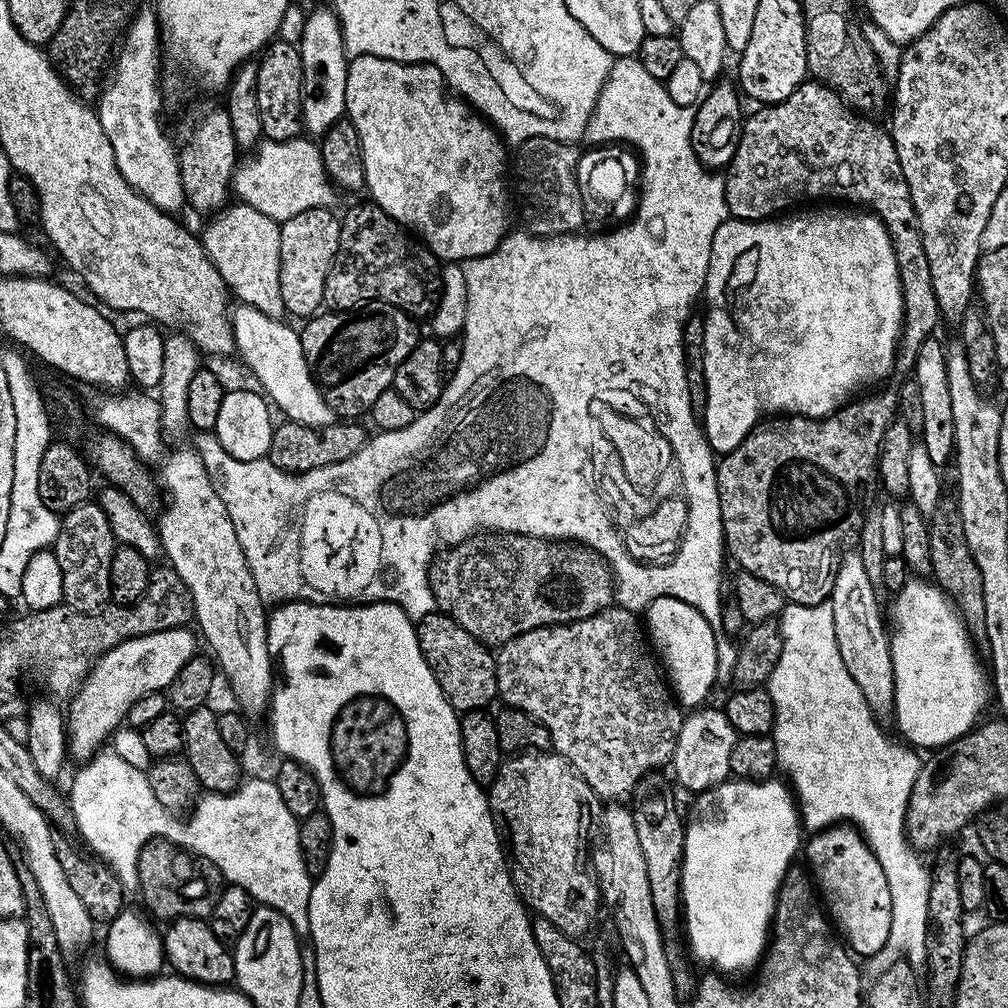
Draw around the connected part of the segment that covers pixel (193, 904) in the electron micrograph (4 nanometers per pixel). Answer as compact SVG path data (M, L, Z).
M163 838L153 840L142 850L138 858L138 878L139 895L144 896L144 904L149 909L144 908L157 921L160 919L164 920L163 922L171 922L183 916L209 917L226 884L214 862Z

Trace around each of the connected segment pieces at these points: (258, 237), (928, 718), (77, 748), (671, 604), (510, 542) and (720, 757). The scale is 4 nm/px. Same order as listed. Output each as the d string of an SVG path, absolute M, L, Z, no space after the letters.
M233 203L215 213L202 231L202 243L208 257L214 262L224 285L240 304L249 304L254 310L262 310L274 320L285 315L280 293L280 224L266 218L249 204Z
M910 578L904 583L902 590L895 593L893 600L896 601L892 604L892 616L890 612L890 639L894 674L892 706L896 728L905 736L901 737L917 749L947 749L977 727L978 721L985 715L983 712L988 700L990 704L990 680L986 675L985 665L983 668L976 657L978 652L964 627L964 619L939 584L928 578Z
M187 627L171 628L165 632L155 632L149 636L139 636L133 640L122 642L110 649L88 669L88 677L80 686L79 692L71 697L69 708L66 708L66 731L68 733L67 751L79 762L87 762L105 747L106 741L117 728L127 721L130 706L138 702L138 698L146 698L151 692L164 692L174 682L174 674L190 662L197 651L197 637L188 633Z
M659 596L646 605L646 611L646 632L659 663L666 669L666 679L675 699L685 709L699 709L718 681L717 629L712 628L701 612L694 610L694 606L673 596Z
M517 532L476 534L460 544L451 545L429 564L428 581L437 609L489 646L505 644L535 628L590 618L614 604L612 570L599 552L575 542L543 540L540 536L523 536Z
M701 707L685 715L684 725L678 734L676 749L670 761L670 768L676 771L675 783L679 787L681 784L682 787L689 788L692 794L706 792L709 788L729 779L730 750L734 750L738 739L738 733L728 725L723 711L719 707L708 707Z

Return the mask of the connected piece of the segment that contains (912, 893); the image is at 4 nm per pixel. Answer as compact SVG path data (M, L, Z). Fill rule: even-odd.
M785 603L778 623L784 644L782 654L766 685L774 702L776 715L770 735L776 747L779 771L785 772L783 775L800 809L803 831L808 834L824 832L841 822L847 822L858 829L872 853L878 858L886 874L886 882L890 886L890 938L881 950L879 959L885 960L883 963L888 966L904 957L912 962L923 961L929 928L927 902L932 873L929 865L924 865L925 857L912 848L905 836L904 824L911 787L918 777L922 760L915 756L917 753L907 743L895 744L894 741L887 740L883 730L876 725L877 717L870 710L862 690L858 690L858 682L850 678L850 670L846 670L846 662L842 662L842 654L838 654L831 603Z

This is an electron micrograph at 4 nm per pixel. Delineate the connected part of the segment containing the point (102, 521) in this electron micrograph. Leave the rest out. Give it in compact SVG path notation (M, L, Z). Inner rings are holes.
M99 503L74 506L60 521L60 533L54 545L58 566L62 566L63 603L74 612L99 612L112 595L110 558L116 553L118 541L110 530L110 522Z

